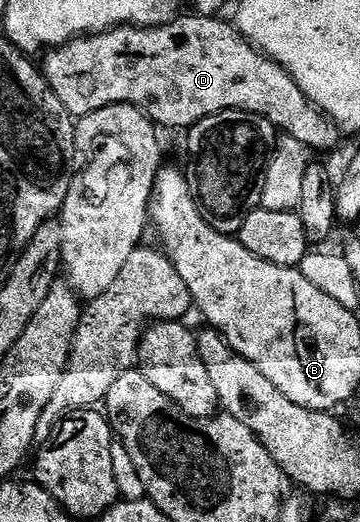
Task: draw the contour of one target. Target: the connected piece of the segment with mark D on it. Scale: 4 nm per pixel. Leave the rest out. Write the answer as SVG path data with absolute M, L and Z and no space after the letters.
M178 16L172 22L168 22L166 26L114 26L111 30L104 30L102 34L86 34L79 38L73 38L66 46L50 49L44 55L44 58L46 57L45 66L43 62L45 79L49 81L49 87L55 92L55 96L59 96L63 108L67 108L67 112L72 114L74 119L77 120L85 118L91 112L99 112L99 108L107 108L108 106L140 106L144 109L148 118L158 127L185 126L184 128L191 128L196 122L202 122L207 116L215 116L224 110L242 110L248 114L257 114L260 118L266 118L274 128L284 132L290 138L299 140L303 145L309 147L310 151L333 150L340 144L343 134L337 123L328 114L324 114L314 102L309 100L299 88L299 84L295 84L295 80L291 77L289 71L283 69L279 63L274 62L266 54L262 54L244 33L240 34L229 22L220 22L222 19L217 16L185 17Z

